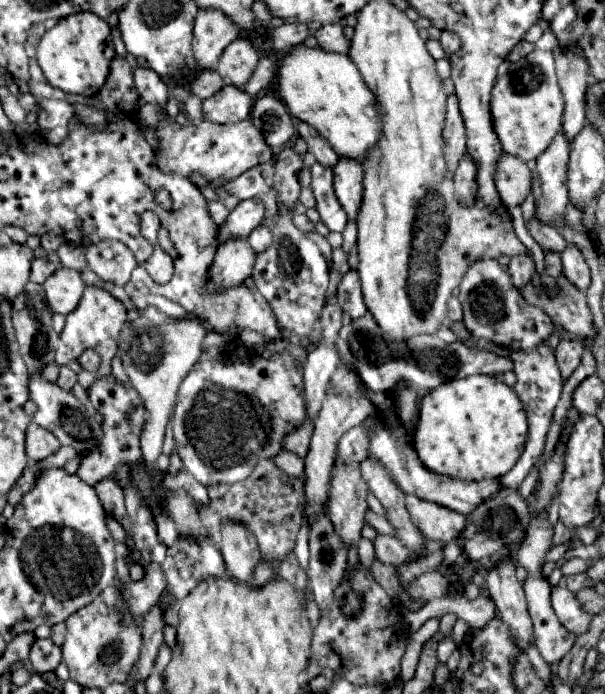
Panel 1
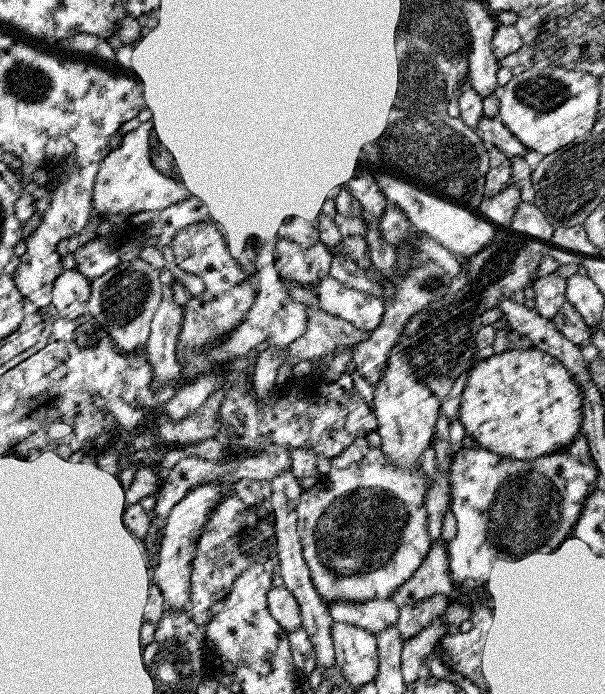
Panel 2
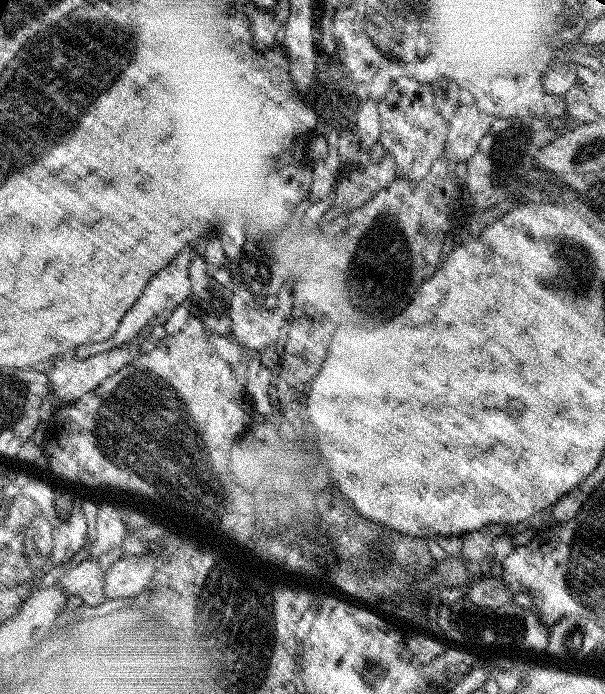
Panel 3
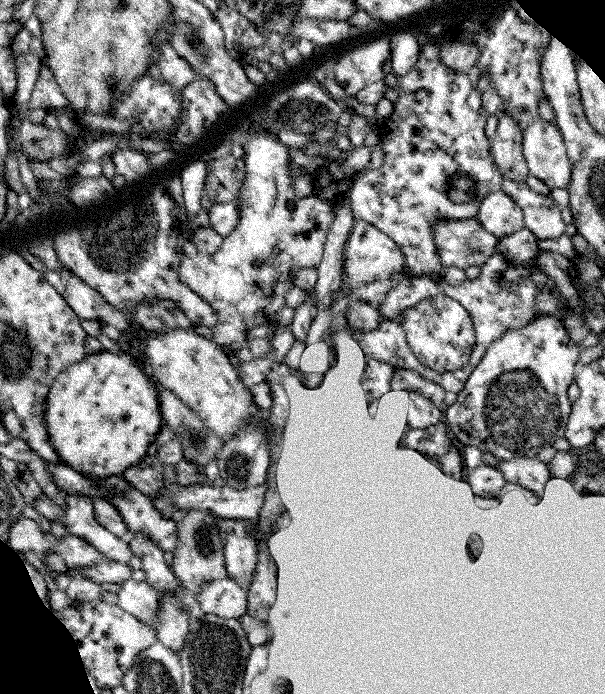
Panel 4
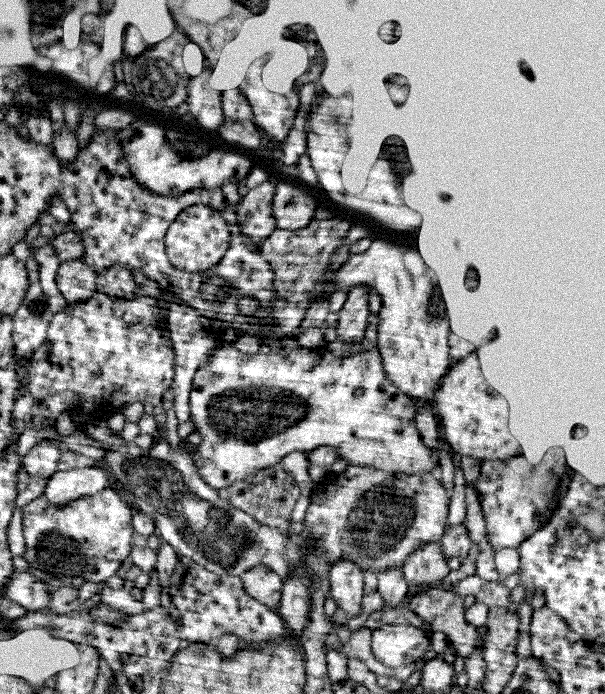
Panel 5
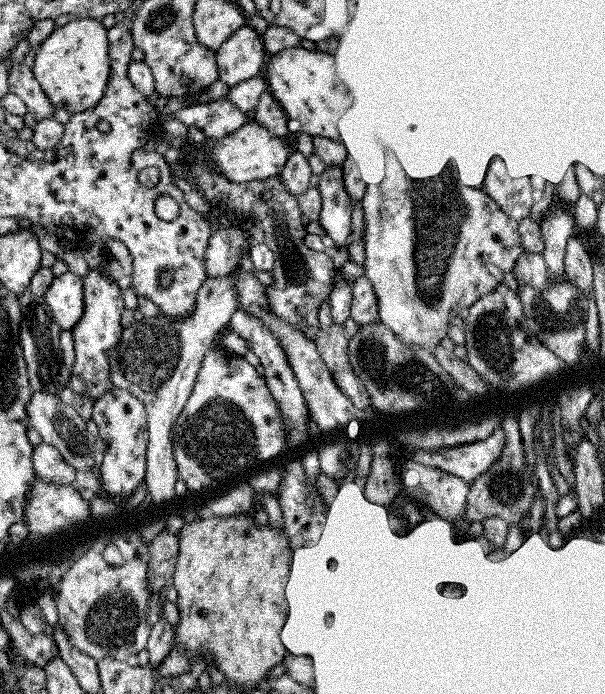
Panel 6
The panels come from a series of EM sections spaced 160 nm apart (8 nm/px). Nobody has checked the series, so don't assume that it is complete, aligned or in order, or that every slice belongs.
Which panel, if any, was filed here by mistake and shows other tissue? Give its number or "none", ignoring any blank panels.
3

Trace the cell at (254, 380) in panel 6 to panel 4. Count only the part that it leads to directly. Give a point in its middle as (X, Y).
(246, 282)

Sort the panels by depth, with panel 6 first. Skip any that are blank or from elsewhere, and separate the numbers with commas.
6, 1, 5, 4, 2

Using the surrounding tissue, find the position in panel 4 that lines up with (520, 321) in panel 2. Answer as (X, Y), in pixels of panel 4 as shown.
(150, 489)

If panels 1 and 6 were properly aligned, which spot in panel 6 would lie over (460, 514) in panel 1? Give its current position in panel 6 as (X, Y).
(449, 479)

